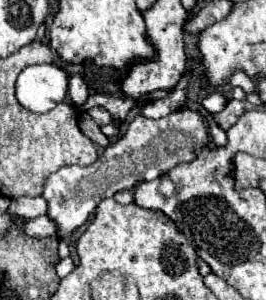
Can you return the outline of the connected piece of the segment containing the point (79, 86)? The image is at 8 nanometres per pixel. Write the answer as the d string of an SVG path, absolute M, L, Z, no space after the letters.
M79 74L71 76L71 80L69 80L69 96L71 96L73 106L77 110L81 110L83 104L87 102L87 98L89 98L89 88L87 88L83 76L79 76Z

